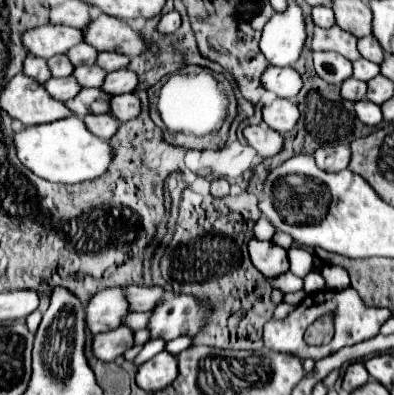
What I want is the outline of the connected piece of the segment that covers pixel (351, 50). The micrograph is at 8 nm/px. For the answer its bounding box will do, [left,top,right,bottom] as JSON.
[312,27,362,61]

